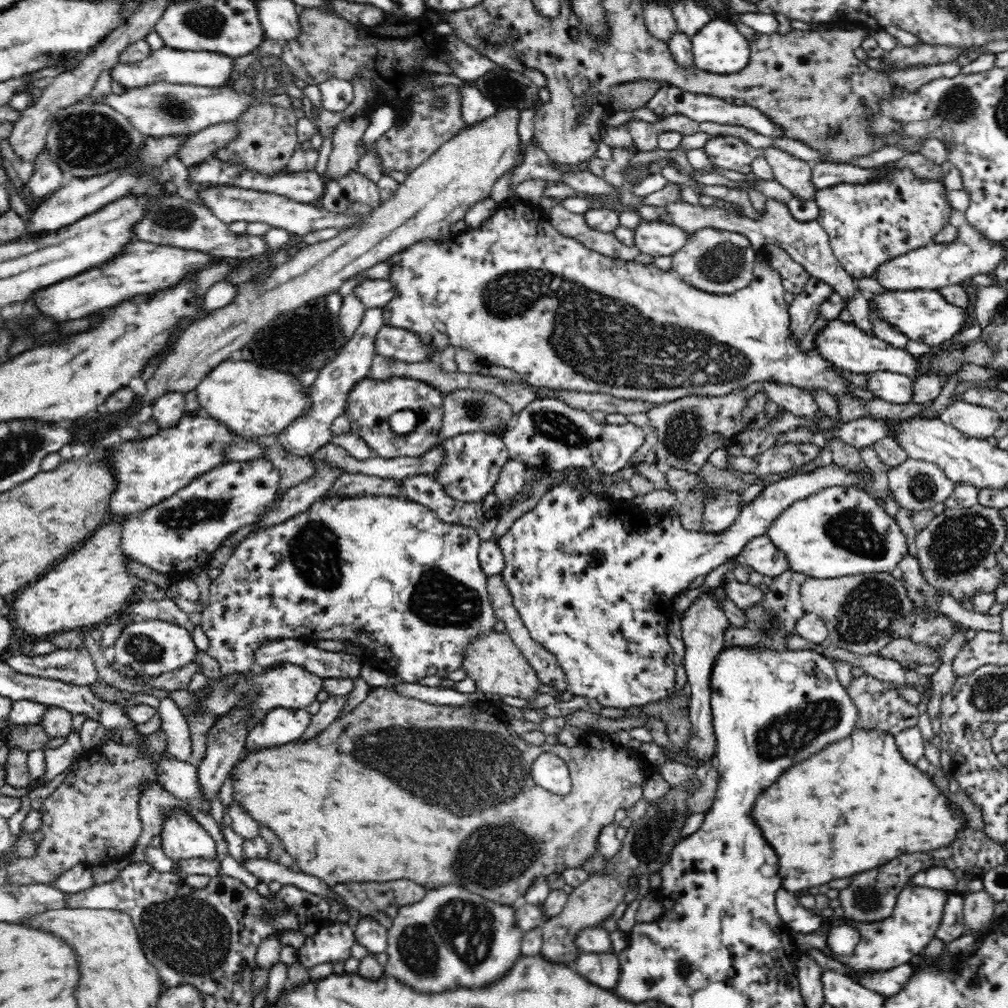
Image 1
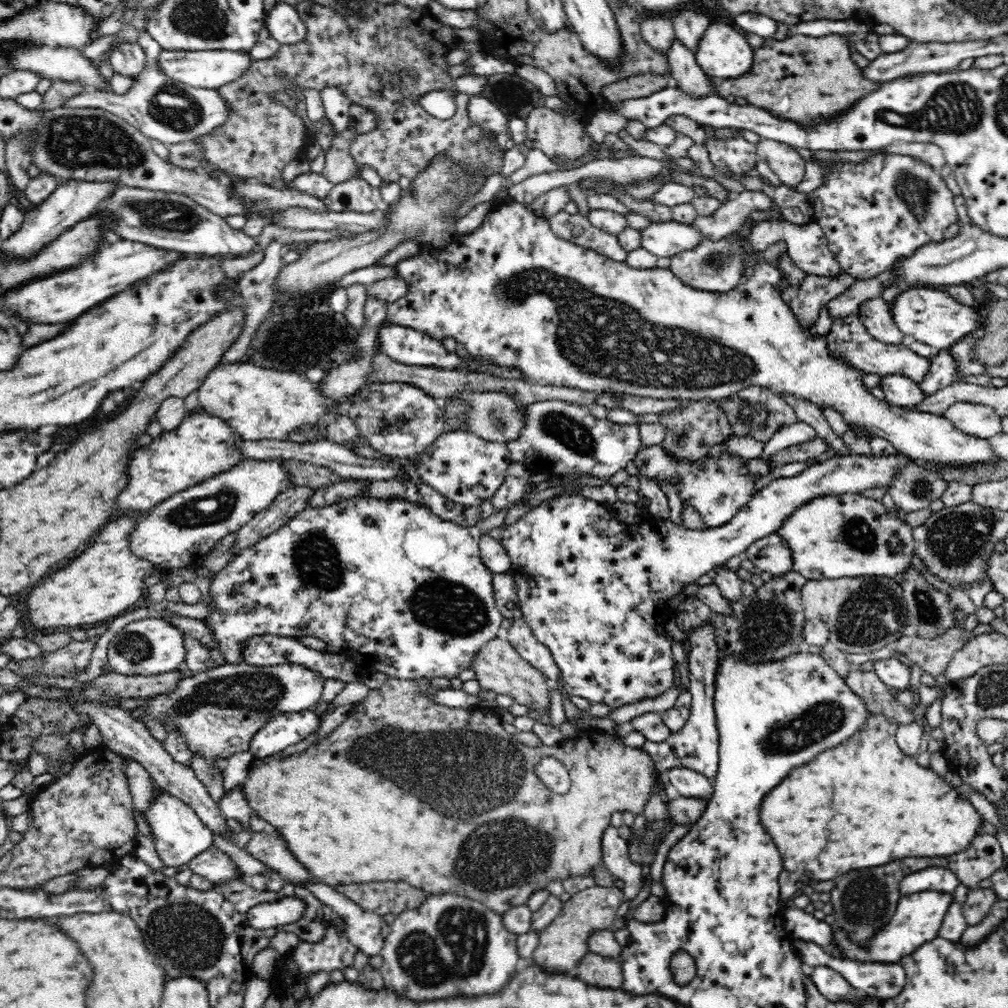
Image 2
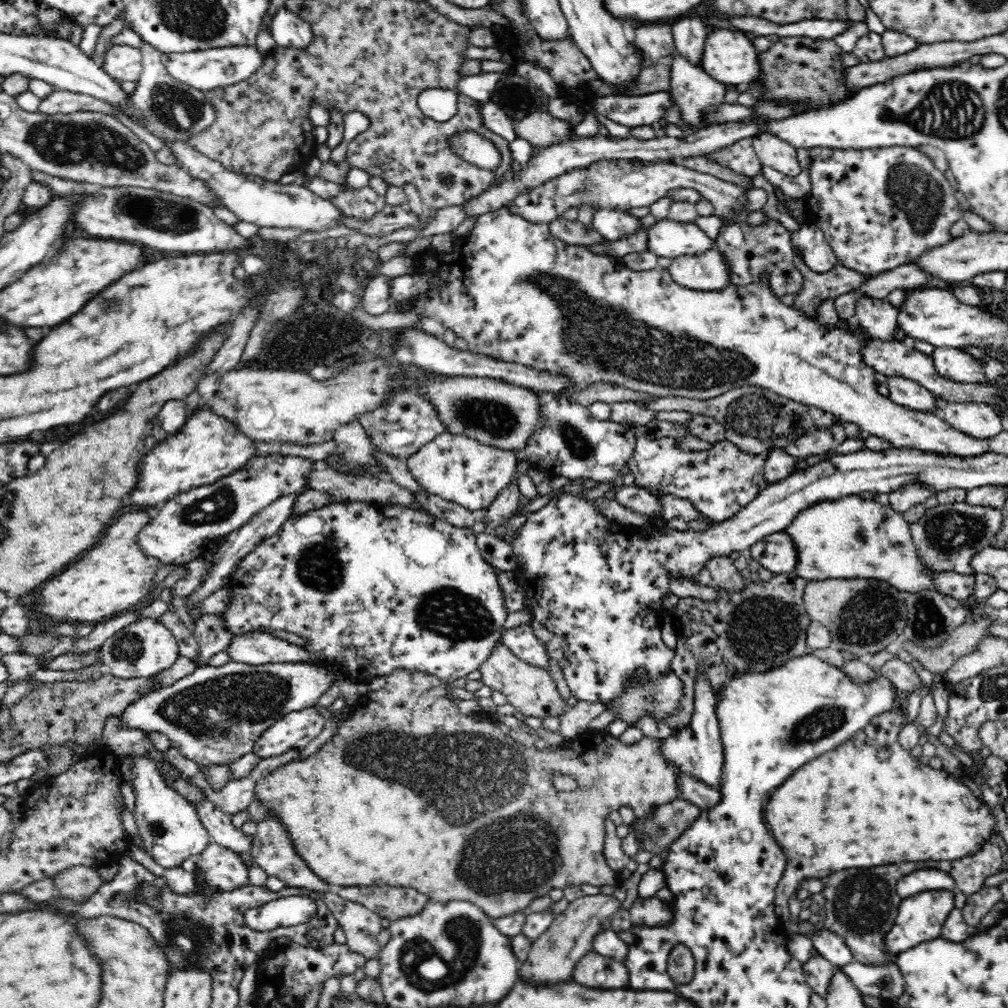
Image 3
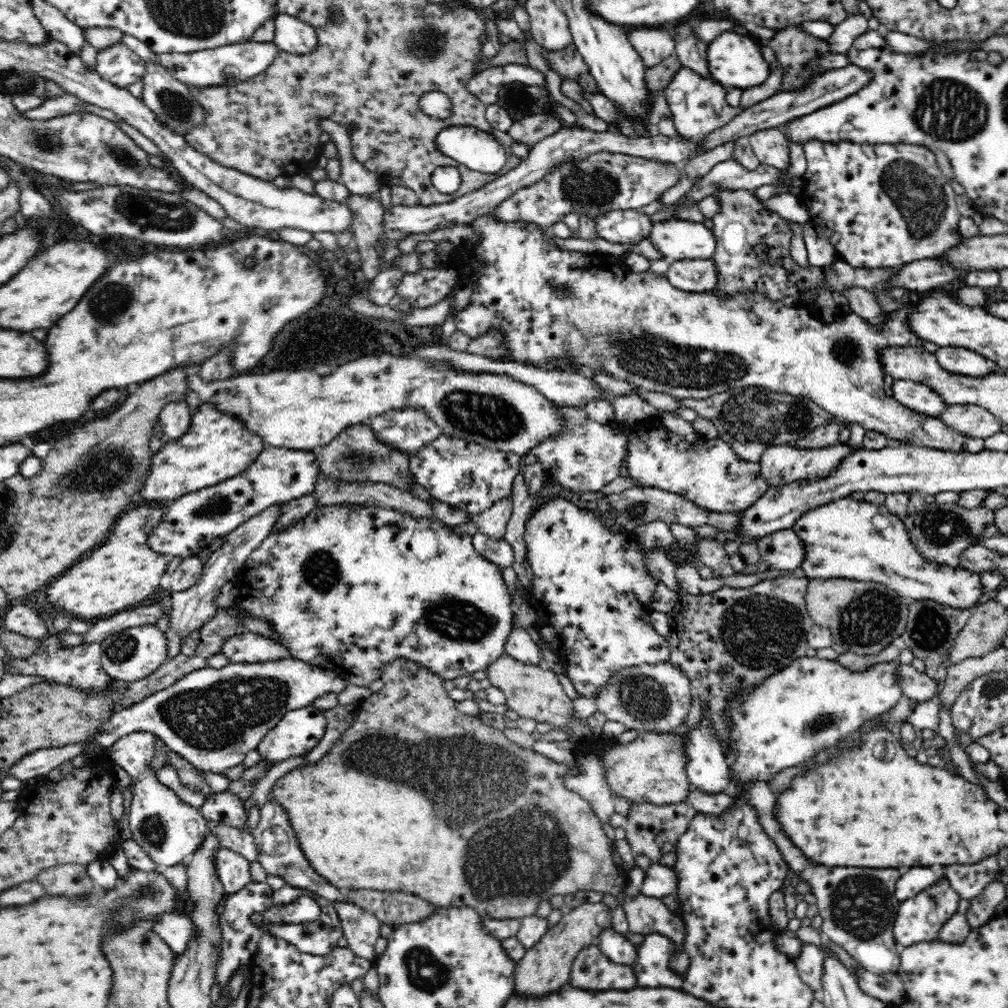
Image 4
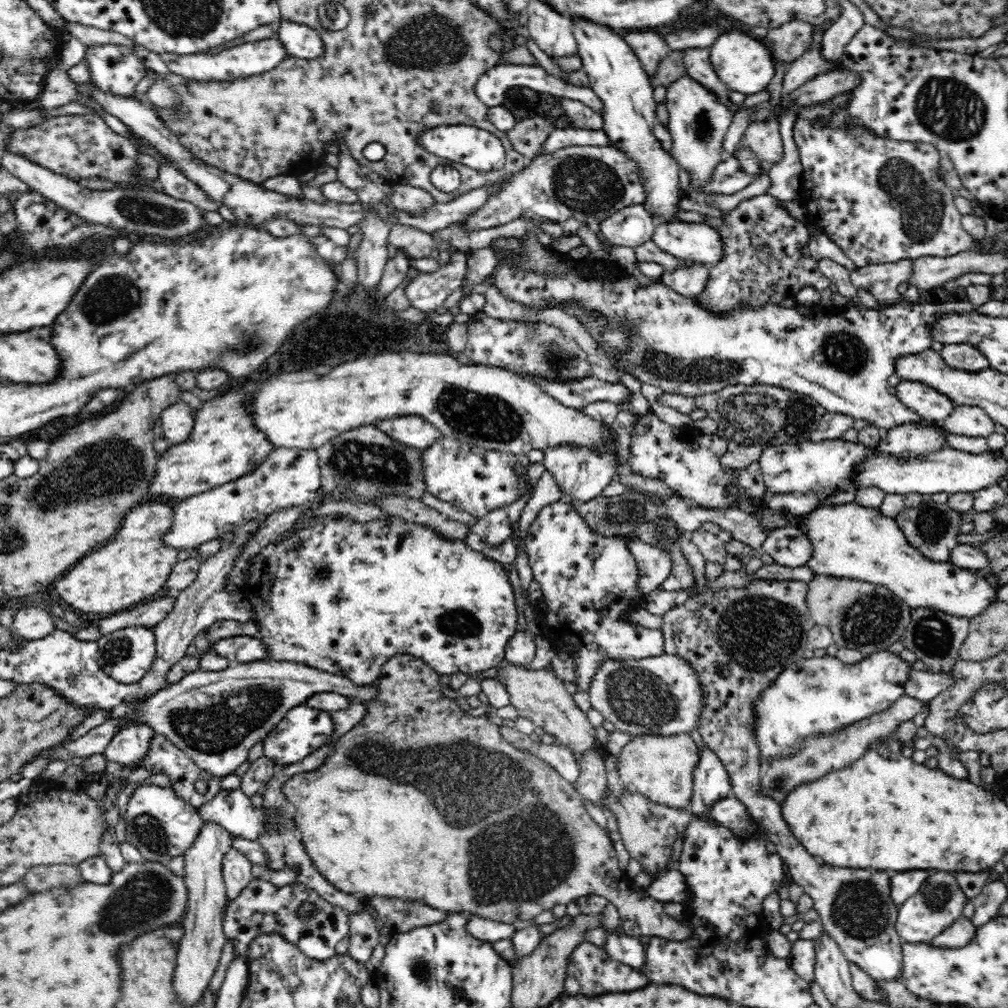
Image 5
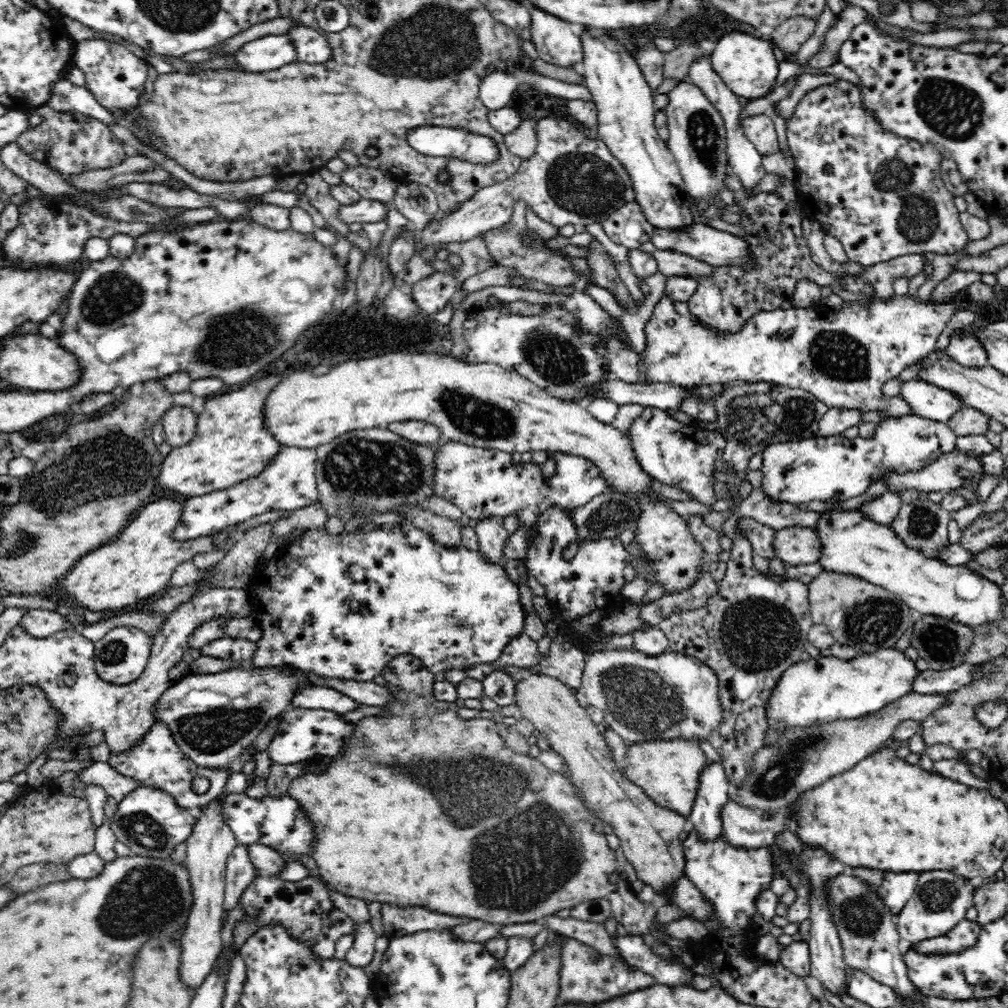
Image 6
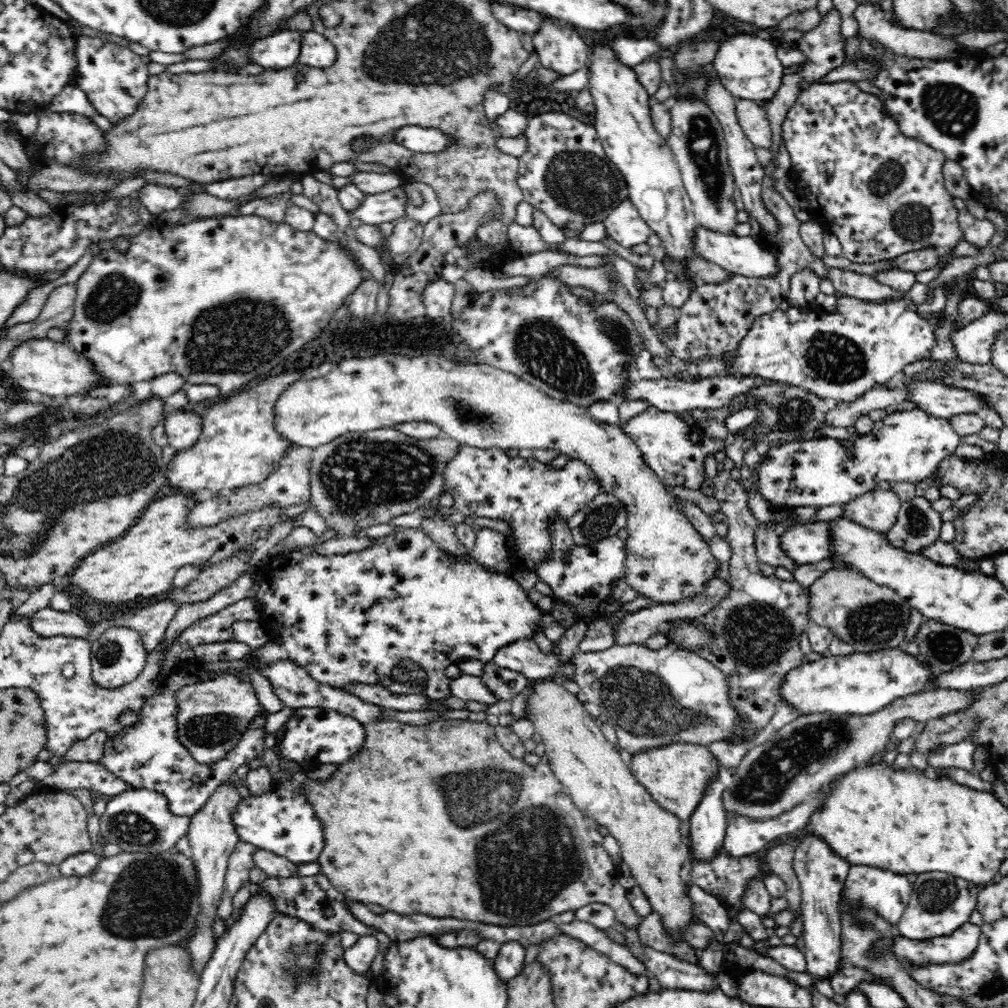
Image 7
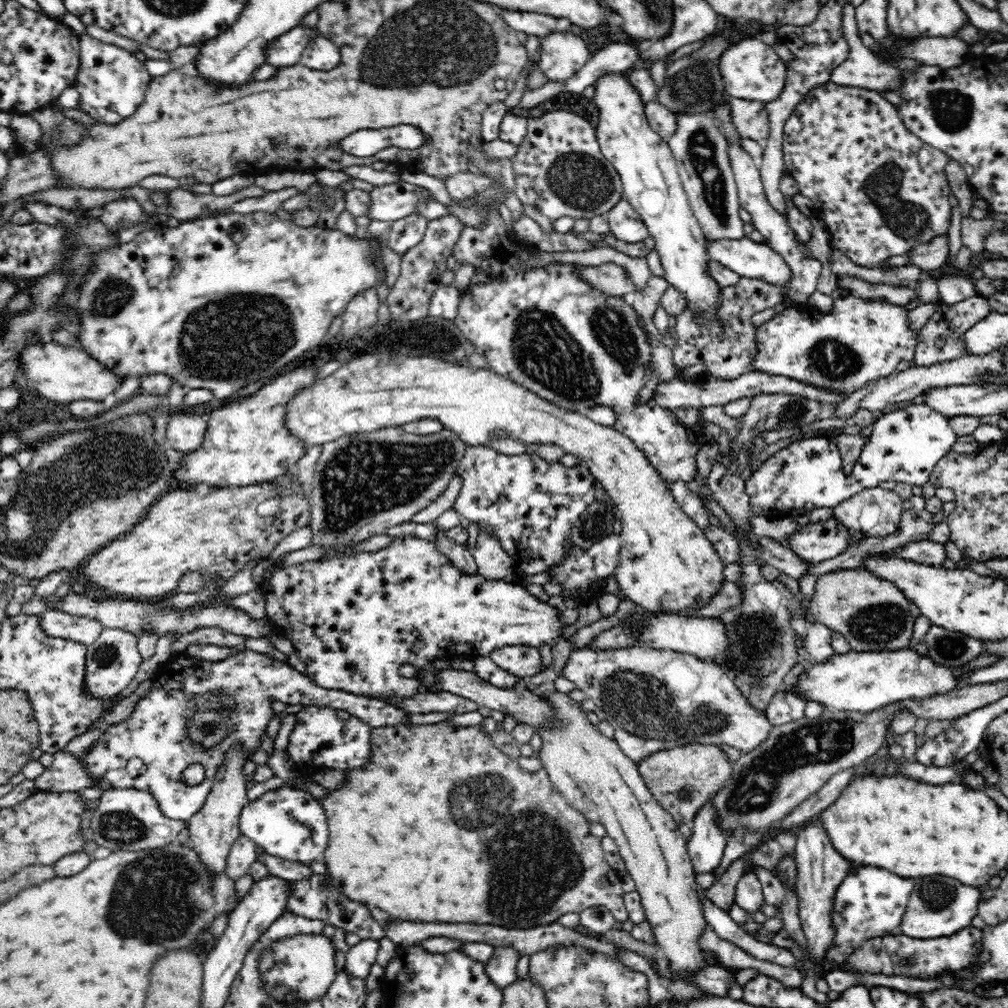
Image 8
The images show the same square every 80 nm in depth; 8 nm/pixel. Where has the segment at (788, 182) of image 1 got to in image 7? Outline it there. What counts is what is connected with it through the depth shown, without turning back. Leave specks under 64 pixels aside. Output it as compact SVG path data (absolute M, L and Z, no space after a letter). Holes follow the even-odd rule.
M736 99L736 118L753 146L768 149L772 144L772 129L767 111L760 101Z

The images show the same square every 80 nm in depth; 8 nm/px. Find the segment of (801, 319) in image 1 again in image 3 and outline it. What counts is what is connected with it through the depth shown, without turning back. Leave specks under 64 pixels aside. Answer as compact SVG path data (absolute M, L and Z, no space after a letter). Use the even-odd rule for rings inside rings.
M840 263L824 273L814 272L805 264L800 265L799 271L804 274L804 288L796 296L793 307L814 317L820 302L856 291L872 278Z

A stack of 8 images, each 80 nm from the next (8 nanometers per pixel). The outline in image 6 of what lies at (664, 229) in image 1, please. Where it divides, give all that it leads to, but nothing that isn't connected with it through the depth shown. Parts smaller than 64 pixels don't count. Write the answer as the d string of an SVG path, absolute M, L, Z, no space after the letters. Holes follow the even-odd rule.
M696 223L682 232L671 233L666 230L655 230L650 236L650 241L657 249L681 252L716 267L730 265L744 269L744 271L753 271L759 265L745 237L716 230L704 223Z

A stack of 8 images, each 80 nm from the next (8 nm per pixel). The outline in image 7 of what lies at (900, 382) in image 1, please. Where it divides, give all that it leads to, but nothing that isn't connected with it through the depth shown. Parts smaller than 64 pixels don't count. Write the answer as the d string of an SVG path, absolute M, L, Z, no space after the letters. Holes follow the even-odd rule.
M916 381L909 386L909 393L916 407L938 418L949 419L964 413L983 415L989 409L983 396L944 383Z

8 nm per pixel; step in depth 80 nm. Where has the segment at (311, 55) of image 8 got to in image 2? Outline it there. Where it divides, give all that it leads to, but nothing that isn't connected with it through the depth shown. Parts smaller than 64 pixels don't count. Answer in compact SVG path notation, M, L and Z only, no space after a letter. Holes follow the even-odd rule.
M278 1L265 20L272 38L279 44L296 44L307 35L306 23L294 5Z

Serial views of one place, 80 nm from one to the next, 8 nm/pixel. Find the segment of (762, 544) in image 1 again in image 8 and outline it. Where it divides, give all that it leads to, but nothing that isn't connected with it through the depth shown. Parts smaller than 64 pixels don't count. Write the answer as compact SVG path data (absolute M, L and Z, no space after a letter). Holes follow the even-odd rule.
M834 517L809 523L790 535L789 546L806 562L822 562L842 554L851 542L851 531Z

